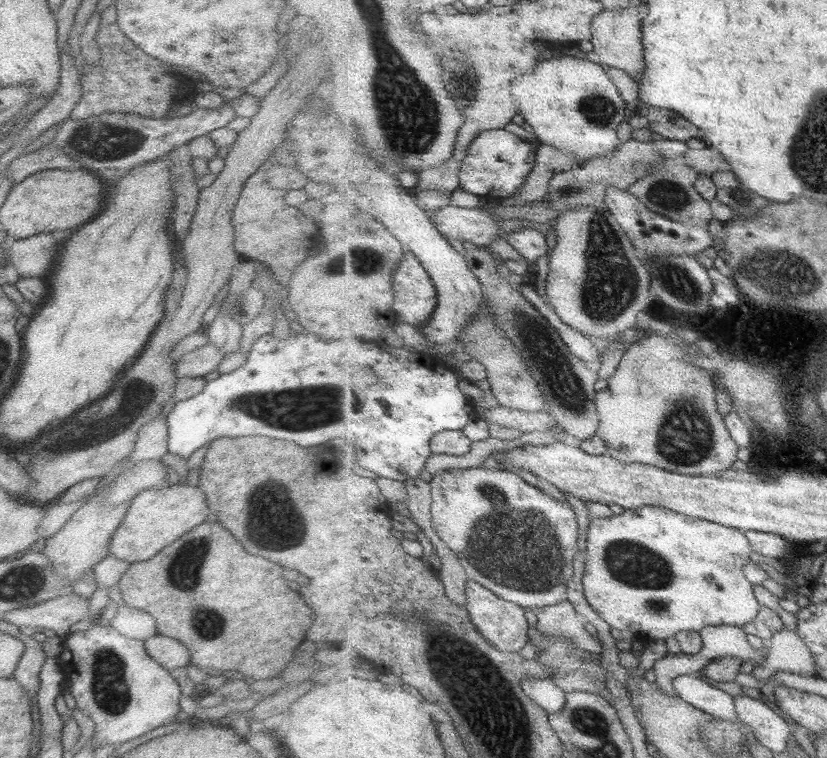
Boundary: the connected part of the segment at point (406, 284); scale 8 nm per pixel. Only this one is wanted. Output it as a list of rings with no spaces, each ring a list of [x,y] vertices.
[[[407,249],[395,274],[395,310],[399,320],[423,327],[439,307],[439,290],[427,267]]]

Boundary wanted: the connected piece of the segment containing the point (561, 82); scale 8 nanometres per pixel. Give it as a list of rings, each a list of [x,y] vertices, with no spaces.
[[[567,55],[554,61],[542,60],[533,73],[518,78],[513,84],[515,99],[521,115],[526,120],[526,127],[538,136],[540,143],[571,152],[586,161],[605,156],[607,152],[617,150],[622,144],[620,127],[628,118],[628,104],[620,96],[618,86],[610,80],[608,71],[604,70],[600,63]]]

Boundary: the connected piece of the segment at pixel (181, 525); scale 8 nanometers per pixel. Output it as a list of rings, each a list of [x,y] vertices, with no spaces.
[[[178,483],[170,488],[148,488],[134,498],[124,522],[113,534],[110,554],[120,560],[128,560],[130,564],[136,563],[136,560],[146,561],[156,556],[164,546],[176,542],[187,532],[200,526],[209,513],[206,496],[199,486]]]

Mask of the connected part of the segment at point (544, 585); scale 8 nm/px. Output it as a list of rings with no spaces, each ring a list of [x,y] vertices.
[[[494,464],[481,467],[480,469],[452,469],[440,471],[431,481],[433,486],[433,523],[438,534],[446,541],[446,544],[459,556],[469,576],[493,590],[498,596],[510,602],[519,604],[532,610],[534,607],[552,606],[568,600],[568,582],[574,578],[574,564],[580,550],[580,522],[576,510],[566,502],[560,502],[554,496],[546,494],[544,490],[538,490],[525,478],[522,478],[514,470],[504,470]]]

